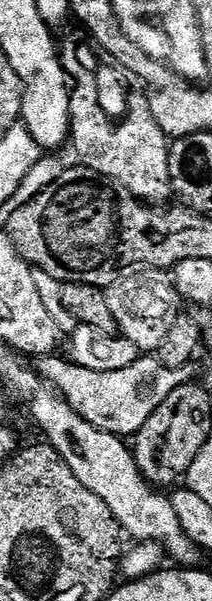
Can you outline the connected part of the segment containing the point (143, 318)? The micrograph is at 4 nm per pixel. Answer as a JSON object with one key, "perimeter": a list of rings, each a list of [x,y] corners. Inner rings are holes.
{"perimeter":[[[139,266],[121,274],[119,279],[110,287],[105,288],[108,297],[108,309],[112,309],[112,317],[116,317],[118,331],[132,345],[136,345],[139,352],[157,352],[160,341],[168,337],[168,329],[176,325],[180,308],[184,300],[179,295],[174,284],[173,274],[169,270]]]}

